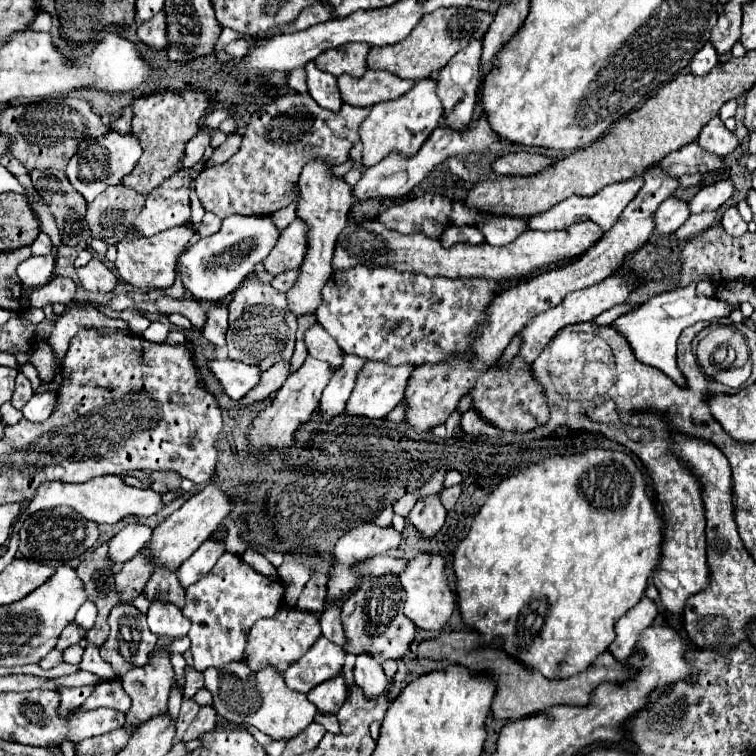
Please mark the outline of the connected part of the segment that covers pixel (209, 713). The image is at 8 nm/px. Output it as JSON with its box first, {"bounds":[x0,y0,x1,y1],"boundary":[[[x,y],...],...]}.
{"bounds":[183,706,217,742],"boundary":[[[203,706],[197,714],[197,718],[191,722],[191,726],[187,728],[185,736],[183,736],[183,742],[189,742],[193,738],[201,738],[203,734],[207,732],[213,732],[215,728],[215,718],[217,718],[217,712],[213,706]]]}

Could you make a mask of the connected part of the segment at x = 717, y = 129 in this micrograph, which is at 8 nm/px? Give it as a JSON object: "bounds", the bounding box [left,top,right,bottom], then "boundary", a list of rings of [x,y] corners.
{"bounds":[699,118,739,156],"boundary":[[[713,118],[699,134],[699,146],[717,154],[717,156],[727,156],[731,154],[737,146],[739,140],[733,132],[729,132],[719,118]]]}

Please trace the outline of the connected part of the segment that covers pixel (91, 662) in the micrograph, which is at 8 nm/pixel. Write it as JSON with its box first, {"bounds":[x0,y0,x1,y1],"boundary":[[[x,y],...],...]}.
{"bounds":[79,644,119,680],"boundary":[[[89,644],[84,650],[79,667],[82,670],[93,672],[95,676],[99,676],[103,680],[117,680],[119,678],[119,674],[101,658],[99,649],[93,644]]]}

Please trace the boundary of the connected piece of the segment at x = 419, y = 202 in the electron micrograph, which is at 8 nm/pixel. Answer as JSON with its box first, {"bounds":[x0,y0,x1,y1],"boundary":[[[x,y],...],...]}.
{"bounds":[379,194,453,238],"boundary":[[[425,194],[421,198],[411,198],[401,204],[393,204],[383,214],[379,222],[401,234],[425,234],[429,238],[441,236],[447,226],[447,216],[453,210],[453,202],[441,194]]]}

